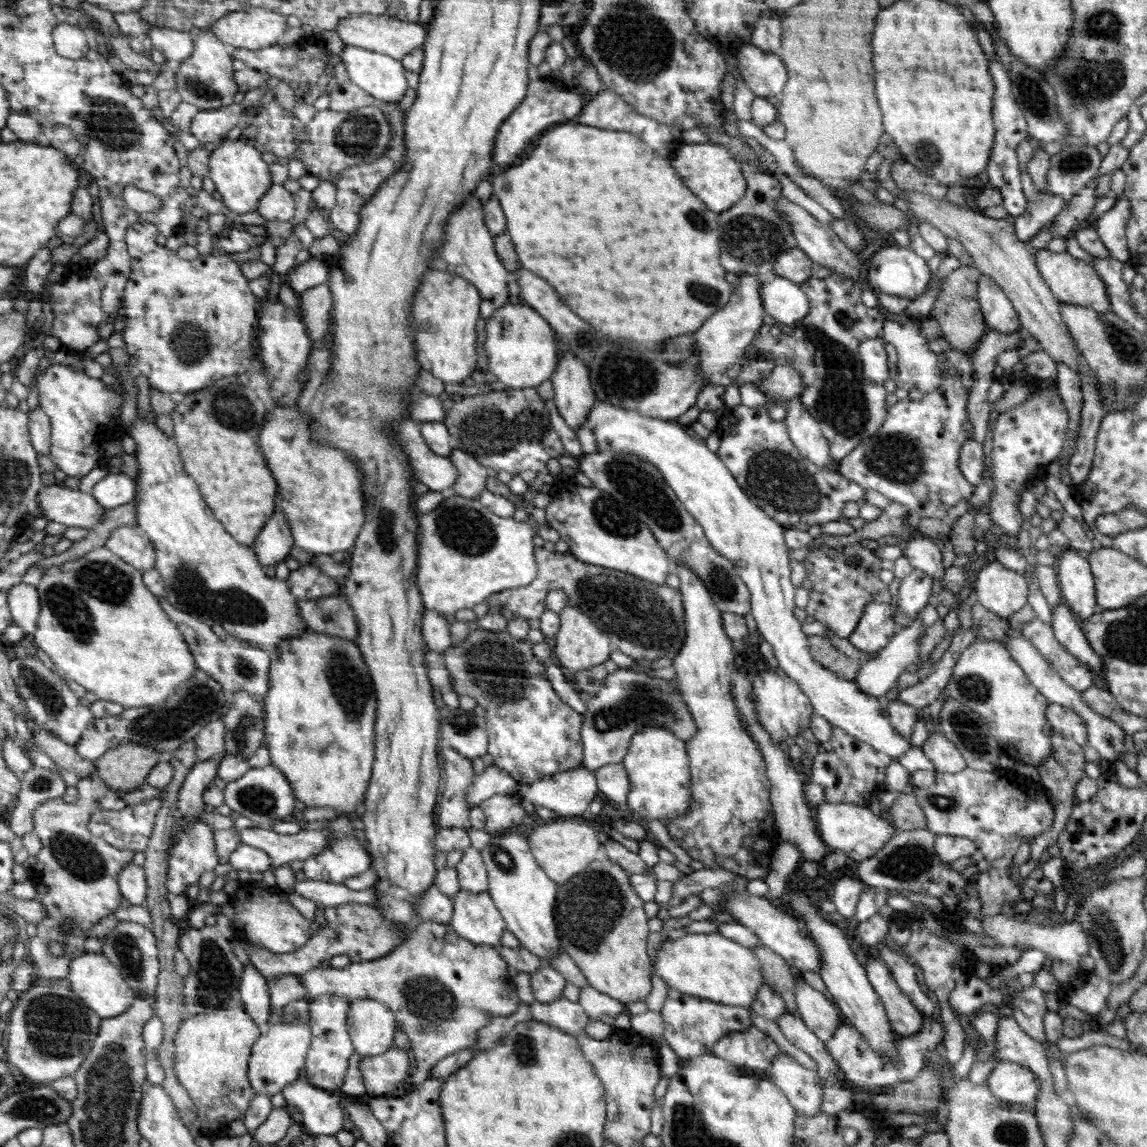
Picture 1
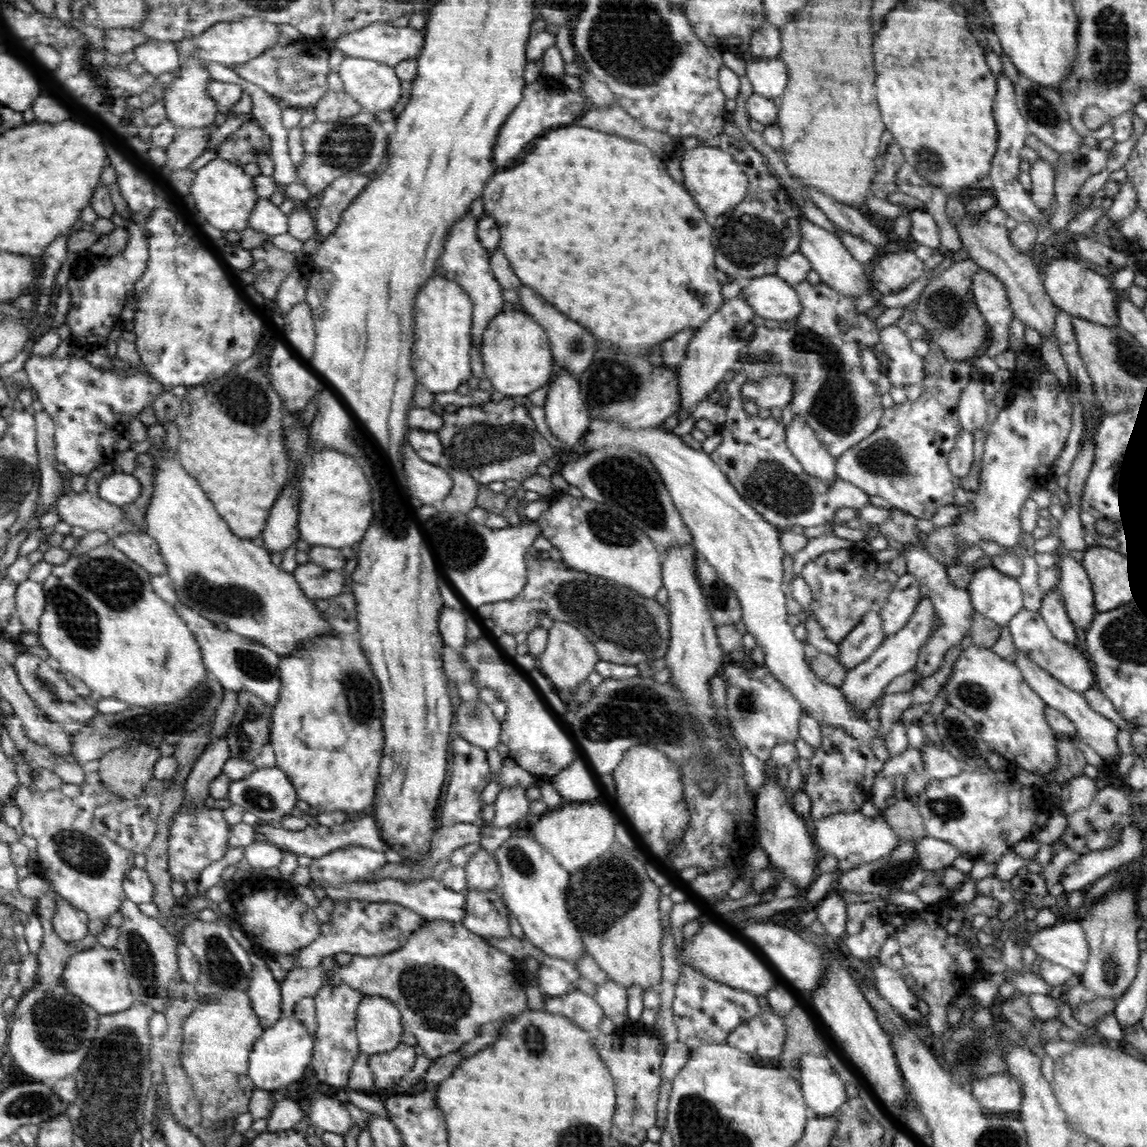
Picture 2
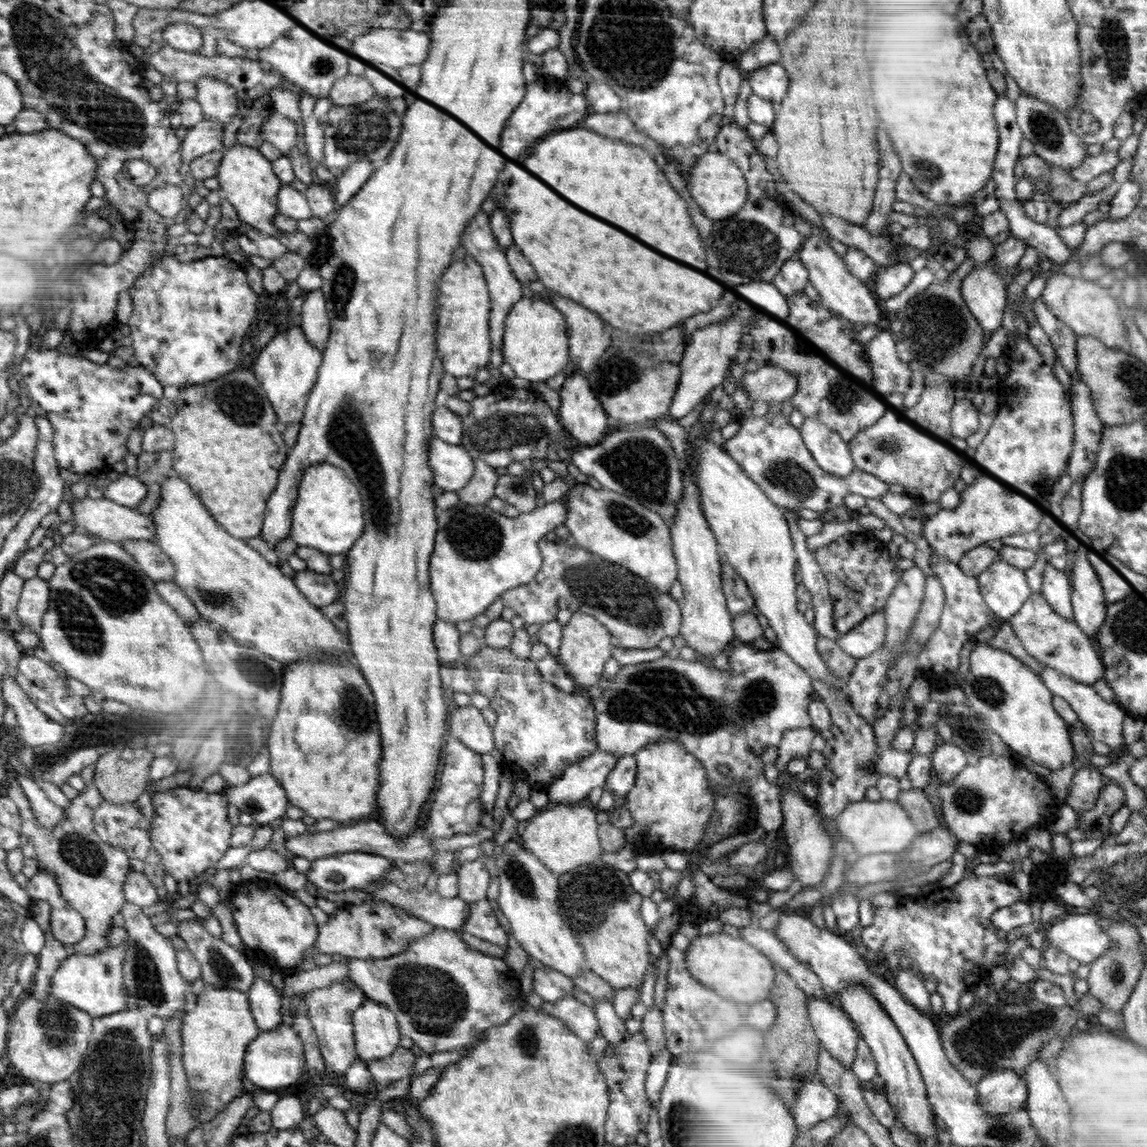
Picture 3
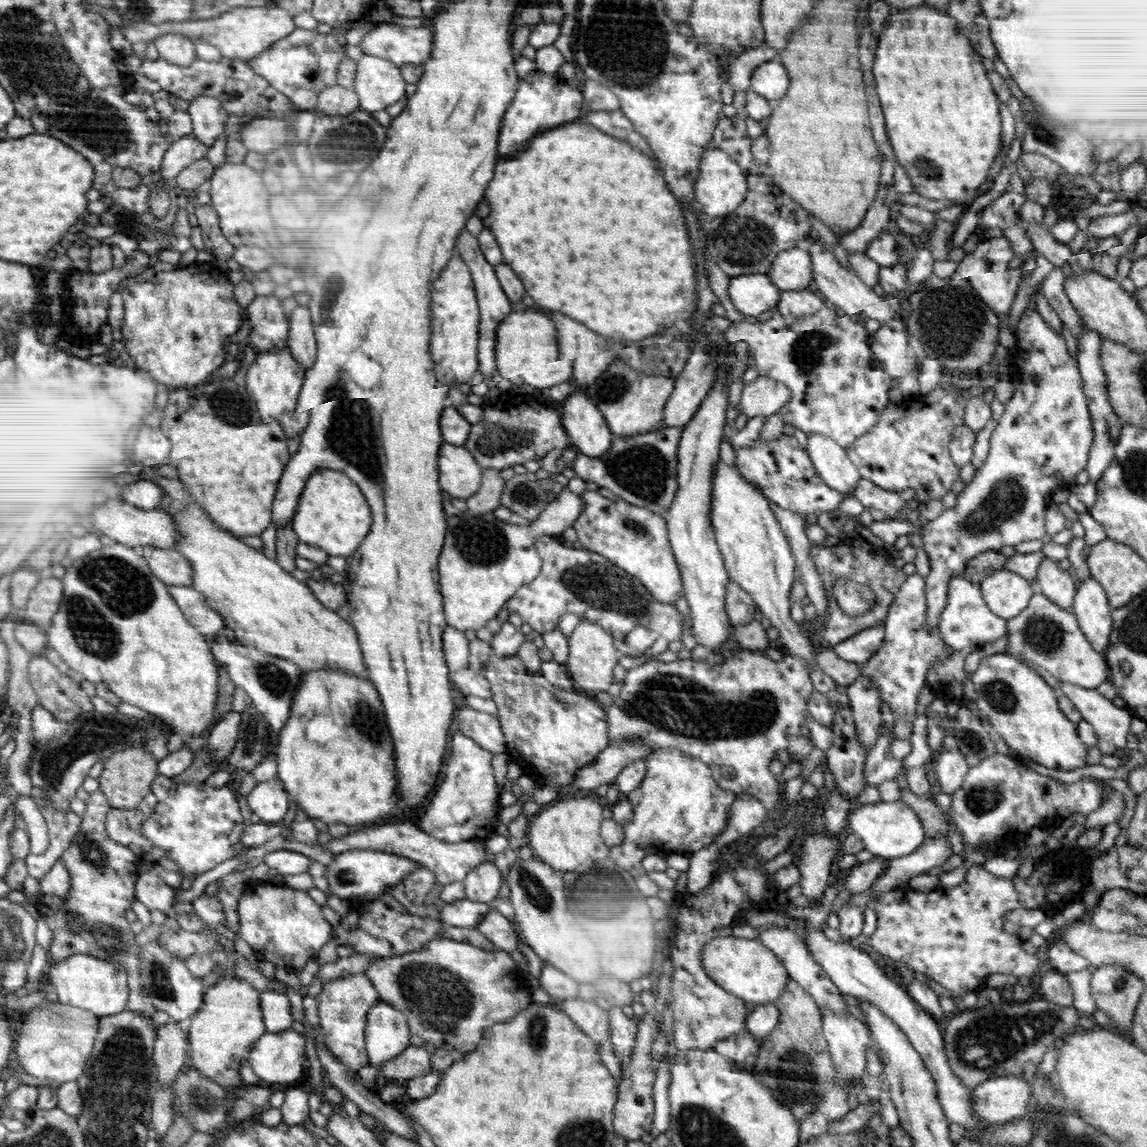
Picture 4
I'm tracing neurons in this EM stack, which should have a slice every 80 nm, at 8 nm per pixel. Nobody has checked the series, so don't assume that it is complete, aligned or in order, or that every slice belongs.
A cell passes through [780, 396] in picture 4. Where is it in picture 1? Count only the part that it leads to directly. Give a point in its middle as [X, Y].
[785, 382]

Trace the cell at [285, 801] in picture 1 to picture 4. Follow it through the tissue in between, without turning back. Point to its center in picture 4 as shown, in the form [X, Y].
[269, 800]

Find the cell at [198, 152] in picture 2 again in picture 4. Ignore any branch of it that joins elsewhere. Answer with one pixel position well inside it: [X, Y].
[184, 153]

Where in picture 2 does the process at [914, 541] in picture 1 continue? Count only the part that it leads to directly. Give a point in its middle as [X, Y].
[953, 606]

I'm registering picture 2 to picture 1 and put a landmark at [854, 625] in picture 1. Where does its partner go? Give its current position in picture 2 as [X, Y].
[848, 630]

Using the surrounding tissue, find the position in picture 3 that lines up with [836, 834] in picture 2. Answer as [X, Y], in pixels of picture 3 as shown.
[849, 822]

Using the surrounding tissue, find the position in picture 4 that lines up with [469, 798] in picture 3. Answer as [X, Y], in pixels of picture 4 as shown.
[476, 797]

